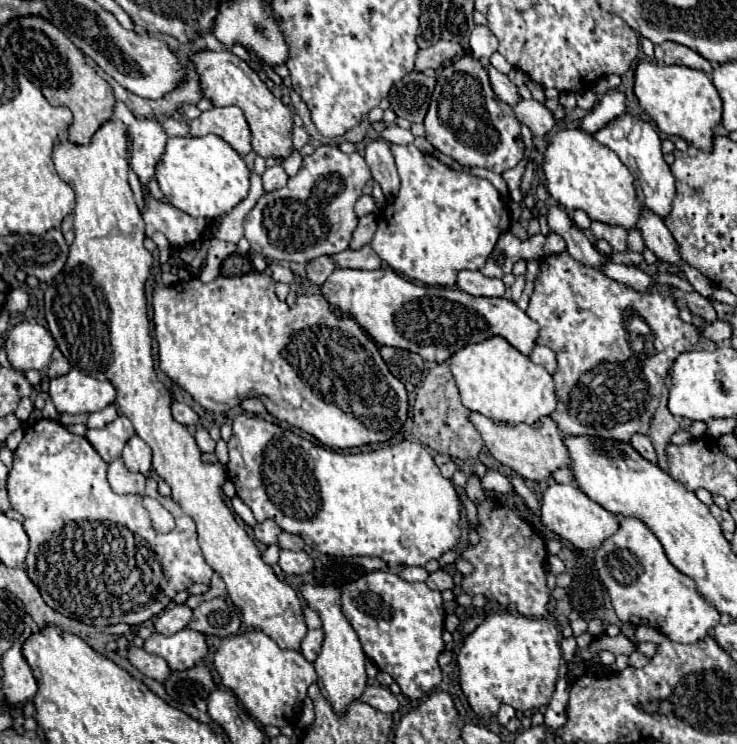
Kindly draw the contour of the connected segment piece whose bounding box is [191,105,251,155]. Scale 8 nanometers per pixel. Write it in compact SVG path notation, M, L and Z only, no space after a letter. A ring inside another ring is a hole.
M215 107L203 111L201 117L191 121L191 135L201 137L207 133L215 133L225 139L239 155L247 155L251 151L251 131L245 121L245 115L239 107Z

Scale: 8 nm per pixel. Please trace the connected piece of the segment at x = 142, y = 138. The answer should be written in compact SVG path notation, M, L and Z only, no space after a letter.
M133 117L129 123L131 133L131 169L137 173L141 187L155 175L155 163L159 163L163 155L163 147L167 143L167 135L157 119L139 119Z

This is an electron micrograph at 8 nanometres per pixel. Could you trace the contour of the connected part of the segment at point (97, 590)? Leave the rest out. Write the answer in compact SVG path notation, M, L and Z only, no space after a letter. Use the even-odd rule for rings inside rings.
M39 419L25 431L19 447L13 453L13 465L7 475L7 493L11 507L25 517L23 527L29 535L29 551L25 557L27 575L39 587L43 601L65 617L79 619L81 623L93 627L117 623L141 625L159 615L173 601L175 593L193 583L207 585L213 575L213 569L207 567L199 551L195 521L185 515L171 497L157 495L157 481L147 479L143 495L159 499L159 503L173 515L177 527L165 535L151 527L149 513L141 503L143 497L113 493L107 481L107 463L85 437L69 433L59 421ZM113 527L119 527L121 531L127 527L131 533L111 533Z

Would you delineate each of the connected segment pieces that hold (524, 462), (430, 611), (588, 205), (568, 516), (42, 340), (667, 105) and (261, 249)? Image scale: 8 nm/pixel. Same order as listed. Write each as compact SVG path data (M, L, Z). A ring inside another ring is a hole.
M471 411L469 419L473 423L473 427L477 429L477 433L481 435L485 447L489 449L489 453L503 465L513 469L517 475L521 475L523 479L531 479L531 481L543 481L549 479L551 473L559 467L569 467L569 459L567 459L567 449L563 447L563 437L559 433L559 429L555 427L555 421L551 417L543 417L541 427L529 427L525 423L517 423L517 425L501 425L495 423L489 417L483 417L481 413Z
M371 571L365 577L347 583L343 587L341 599L343 599L343 615L357 631L365 655L381 671L387 671L393 677L393 681L401 687L403 695L407 695L409 699L421 699L427 693L431 693L431 689L439 687L441 669L439 669L437 657L445 649L445 643L441 639L443 619L445 619L445 607L443 607L441 591L429 589L425 583L409 583L409 581L401 579L397 573Z
M561 129L549 139L543 155L547 191L567 211L583 209L593 221L635 229L639 207L643 203L635 193L633 175L611 149L597 143L591 133L585 133L581 129Z
M549 483L541 499L541 523L577 549L595 549L619 529L619 519L591 501L575 483Z
M21 321L13 329L9 329L5 349L13 369L45 371L51 363L55 341L43 325Z
M641 61L635 69L633 93L639 107L657 123L663 133L679 135L701 151L711 149L713 127L721 123L721 99L715 85L703 71L683 65L659 65Z
M321 145L313 155L303 157L301 169L295 177L287 181L285 187L273 193L265 193L251 213L245 217L245 239L251 245L253 253L261 253L273 261L293 261L293 263L309 263L321 255L333 255L349 249L351 235L359 223L359 217L353 211L355 201L363 195L365 183L371 179L371 171L359 153L343 153L333 145Z

